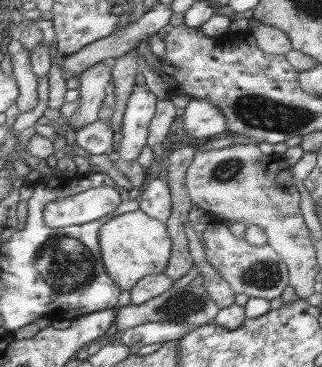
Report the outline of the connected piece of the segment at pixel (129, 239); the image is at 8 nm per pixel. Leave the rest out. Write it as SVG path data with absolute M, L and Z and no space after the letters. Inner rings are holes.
M140 209L115 216L98 229L99 250L106 275L120 291L130 291L146 275L163 274L170 258L171 240L164 222L146 216Z

